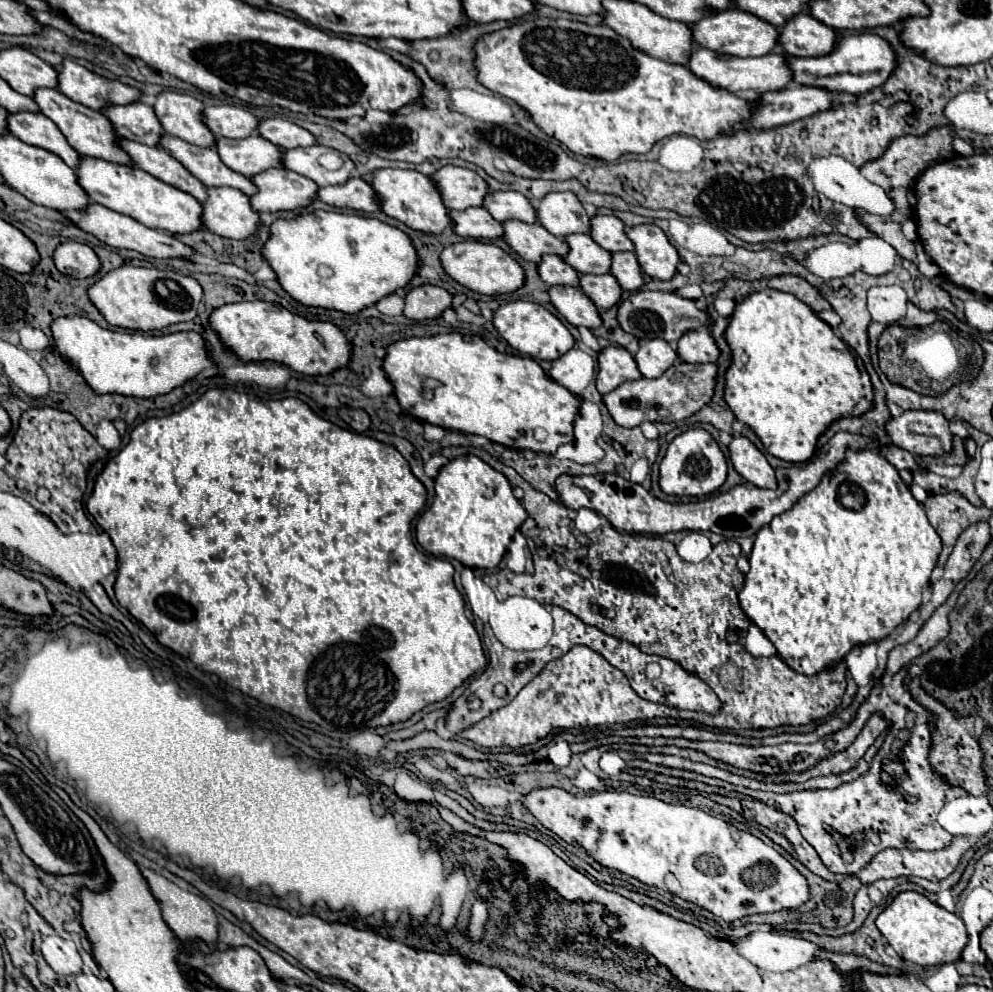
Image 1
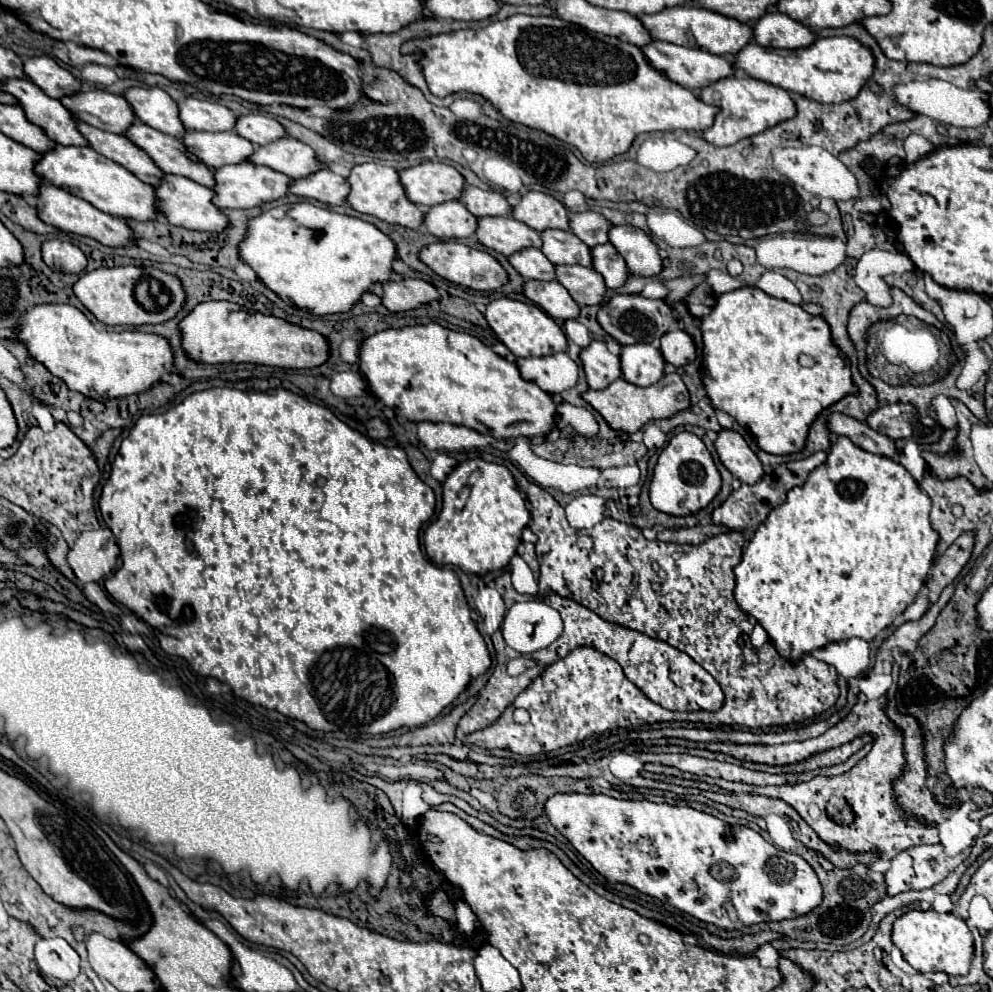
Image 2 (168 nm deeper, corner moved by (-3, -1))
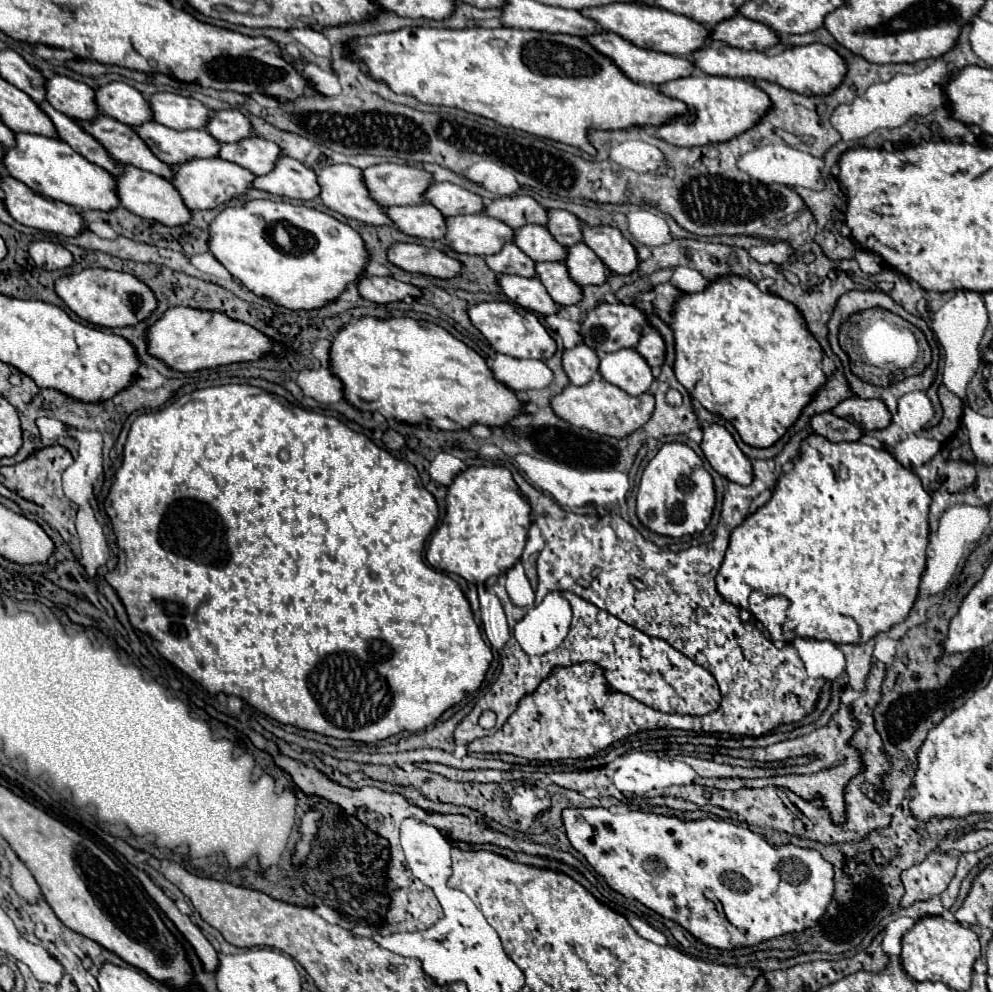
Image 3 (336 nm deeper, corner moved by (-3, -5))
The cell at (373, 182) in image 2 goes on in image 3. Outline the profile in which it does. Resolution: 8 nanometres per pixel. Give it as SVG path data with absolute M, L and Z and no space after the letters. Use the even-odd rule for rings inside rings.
M335 164L335 166L323 166L321 170L317 170L319 176L319 186L321 186L321 194L319 198L325 202L327 208L347 216L347 218L355 218L361 220L365 224L375 224L375 226L387 226L393 224L389 214L387 214L387 206L379 204L377 200L373 200L365 180L363 180L363 170L351 164Z

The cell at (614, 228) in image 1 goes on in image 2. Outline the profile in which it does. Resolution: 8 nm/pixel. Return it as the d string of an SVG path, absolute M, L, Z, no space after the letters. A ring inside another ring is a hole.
M581 212L581 214L571 214L569 216L569 226L571 232L585 242L589 248L595 244L605 244L607 240L607 230L609 230L609 222L597 214L597 212Z

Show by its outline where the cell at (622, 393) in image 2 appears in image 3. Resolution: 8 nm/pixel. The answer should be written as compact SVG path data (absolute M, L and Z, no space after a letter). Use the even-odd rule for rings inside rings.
M593 380L587 386L567 386L559 396L551 400L553 412L563 418L565 422L587 428L597 434L613 436L613 438L627 438L635 430L639 430L651 418L655 410L655 396L645 392L641 396L629 396L621 388L609 384L607 380Z

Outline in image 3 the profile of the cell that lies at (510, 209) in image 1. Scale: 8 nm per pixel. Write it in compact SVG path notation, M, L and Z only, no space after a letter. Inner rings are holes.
M435 182L427 190L427 202L431 202L435 208L439 208L445 216L457 216L457 214L481 214L485 210L483 198L469 192L463 186L449 184L449 182Z

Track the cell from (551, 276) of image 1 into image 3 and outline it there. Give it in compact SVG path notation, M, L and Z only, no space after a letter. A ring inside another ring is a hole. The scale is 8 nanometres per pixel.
M505 244L499 254L485 256L485 262L497 274L517 274L523 278L535 278L535 262L515 244Z

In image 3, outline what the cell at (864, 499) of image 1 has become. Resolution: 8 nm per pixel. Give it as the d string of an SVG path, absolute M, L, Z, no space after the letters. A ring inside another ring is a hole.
M811 434L801 444L801 456L797 458L797 462L793 462L793 470L777 480L771 498L739 528L735 528L735 532L731 532L731 542L725 560L721 564L721 570L717 574L719 594L737 608L747 610L757 622L761 622L773 642L791 644L795 638L813 638L813 640L831 640L835 644L865 644L877 634L887 632L899 620L905 620L917 598L919 582L925 570L925 558L927 558L925 550L929 544L929 522L927 522L929 504L931 496L923 490L921 480L911 470L903 468L889 452L875 450L873 446L867 446L863 442L835 444L819 434Z

